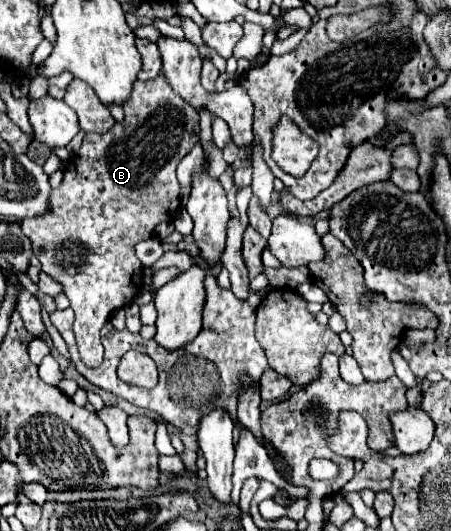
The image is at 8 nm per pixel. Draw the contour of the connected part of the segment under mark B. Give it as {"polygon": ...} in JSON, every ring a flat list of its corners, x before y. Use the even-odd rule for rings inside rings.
{"polygon":[[163,75,151,81,135,81,133,93,127,105,123,105,123,111,123,123,115,123,113,129,103,135,85,135,79,155,71,157,65,167,61,187,51,193,49,211,23,221,23,233,31,239,33,253,41,261,43,271,63,285,63,291,71,301,71,309,75,311,73,333,81,361,87,367,99,367,103,361,103,345,99,339,101,327,117,309,129,305,141,291,143,265,135,255,135,245,153,237,155,227,163,221,171,221,177,213,181,201,175,169,199,141,199,113,173,93],[75,249,81,251,83,259,75,259]]}

